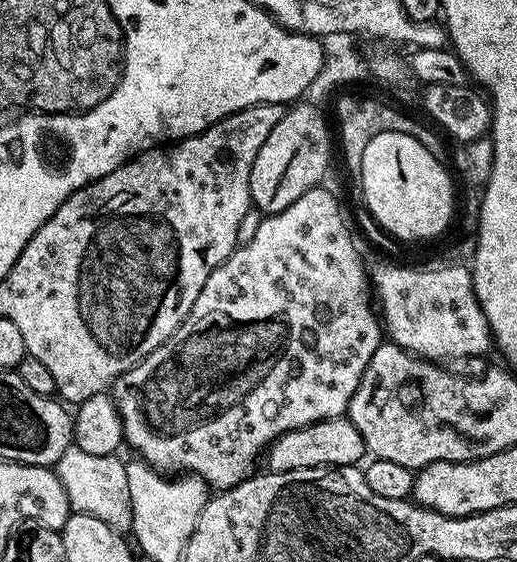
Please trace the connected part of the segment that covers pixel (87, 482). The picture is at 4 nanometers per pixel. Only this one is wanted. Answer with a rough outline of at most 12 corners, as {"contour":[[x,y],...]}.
{"contour":[[70,445],[55,467],[70,507],[118,533],[132,526],[118,455]]}

